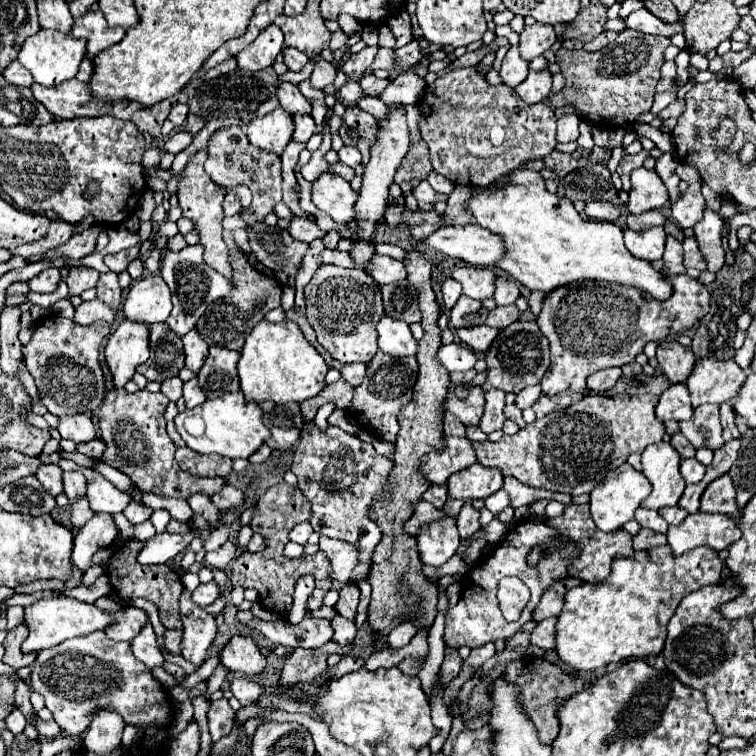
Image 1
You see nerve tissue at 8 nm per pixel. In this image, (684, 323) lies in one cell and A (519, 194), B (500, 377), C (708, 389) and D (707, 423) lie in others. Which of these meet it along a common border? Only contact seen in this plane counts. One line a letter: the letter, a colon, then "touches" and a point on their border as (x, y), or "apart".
A: touches (620, 285)
B: touches (548, 347)
C: touches (691, 371)
D: apart

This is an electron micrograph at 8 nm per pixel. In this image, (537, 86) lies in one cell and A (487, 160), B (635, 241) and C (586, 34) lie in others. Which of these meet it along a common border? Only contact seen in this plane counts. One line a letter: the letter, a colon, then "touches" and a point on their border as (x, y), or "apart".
A: touches (525, 101)
B: apart
C: apart

